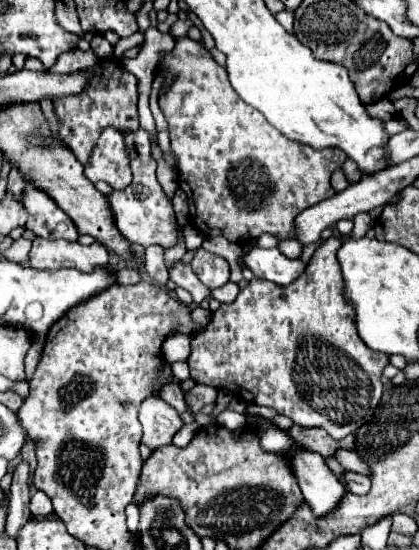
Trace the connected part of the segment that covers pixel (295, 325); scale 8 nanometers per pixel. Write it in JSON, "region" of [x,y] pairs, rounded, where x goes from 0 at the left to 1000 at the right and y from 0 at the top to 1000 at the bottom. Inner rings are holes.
{"region":[[[795,429],[785,436],[776,436],[771,447],[737,473],[728,498],[690,520],[661,520],[656,513],[632,513],[628,505],[604,505],[594,513],[594,520],[570,531],[561,549],[527,553],[523,564],[508,567],[504,585],[494,589],[489,604],[456,615],[456,658],[446,655],[446,662],[456,665],[456,687],[465,695],[499,698],[508,705],[547,709],[561,724],[580,724],[589,735],[652,742],[652,745],[661,745],[661,753],[675,753],[675,756],[695,760],[714,775],[776,778],[785,785],[785,793],[800,796],[800,800],[814,800],[814,796],[852,785],[857,775],[881,767],[881,760],[890,760],[890,745],[900,742],[900,735],[909,727],[909,716],[914,716],[909,680],[914,680],[914,669],[928,662],[928,647],[924,644],[900,644],[895,636],[881,636],[871,629],[871,622],[862,622],[862,615],[852,615],[852,593],[842,593],[842,556],[833,556],[833,549],[823,549],[823,527],[819,527],[823,516],[819,516],[819,505],[814,505],[814,487],[804,484],[804,465],[800,465],[809,447],[814,447],[814,436],[804,436]]]}

